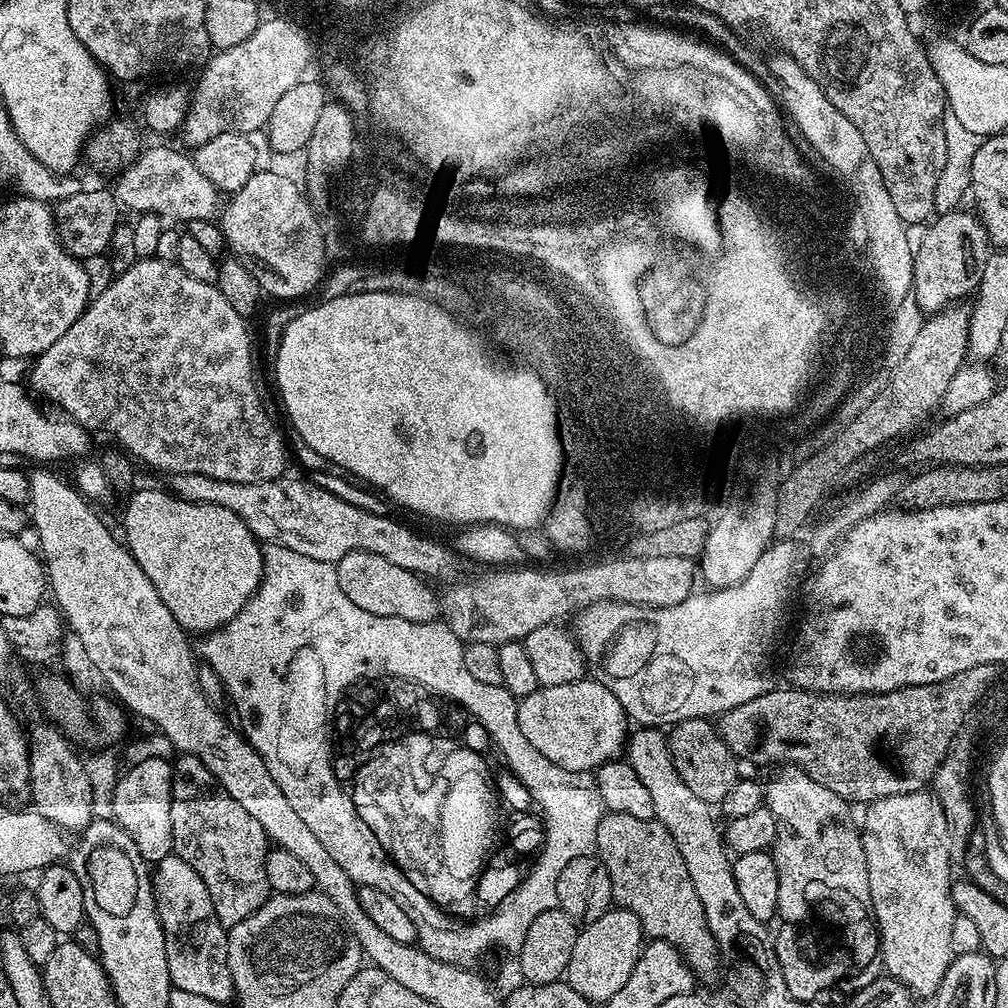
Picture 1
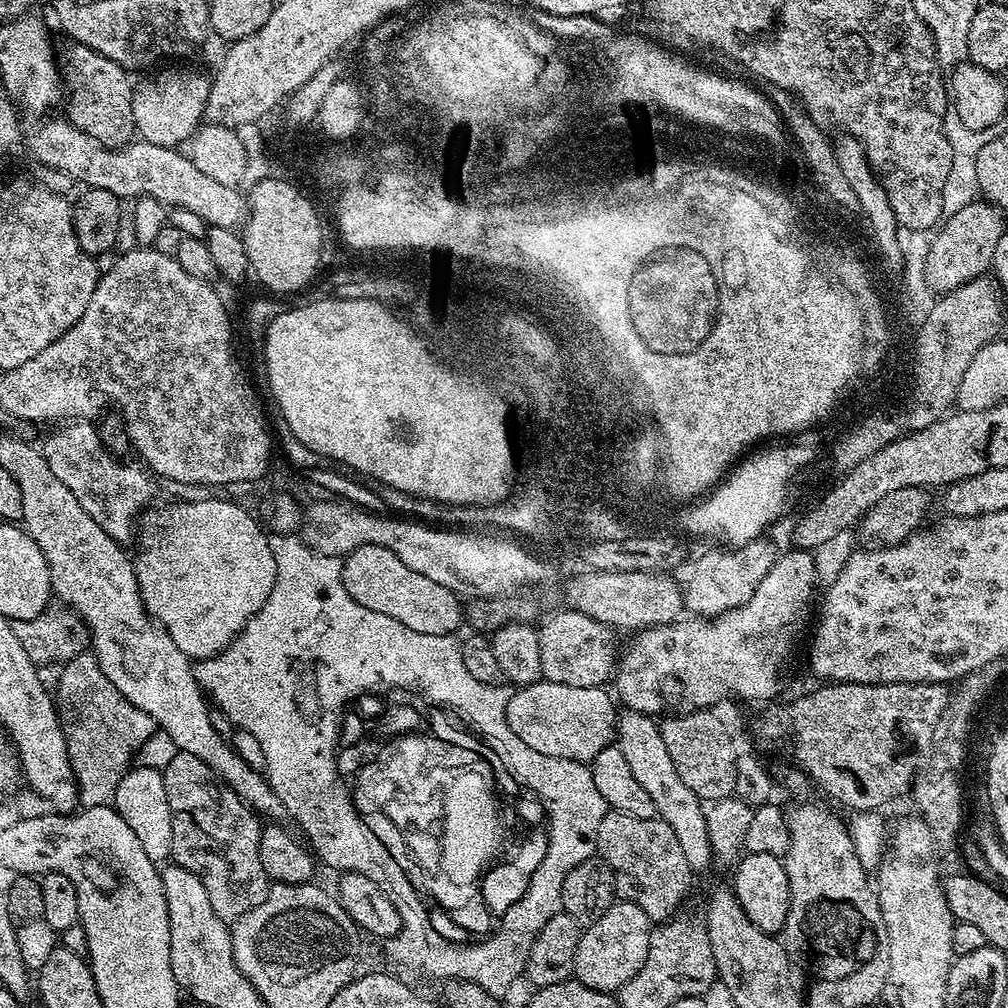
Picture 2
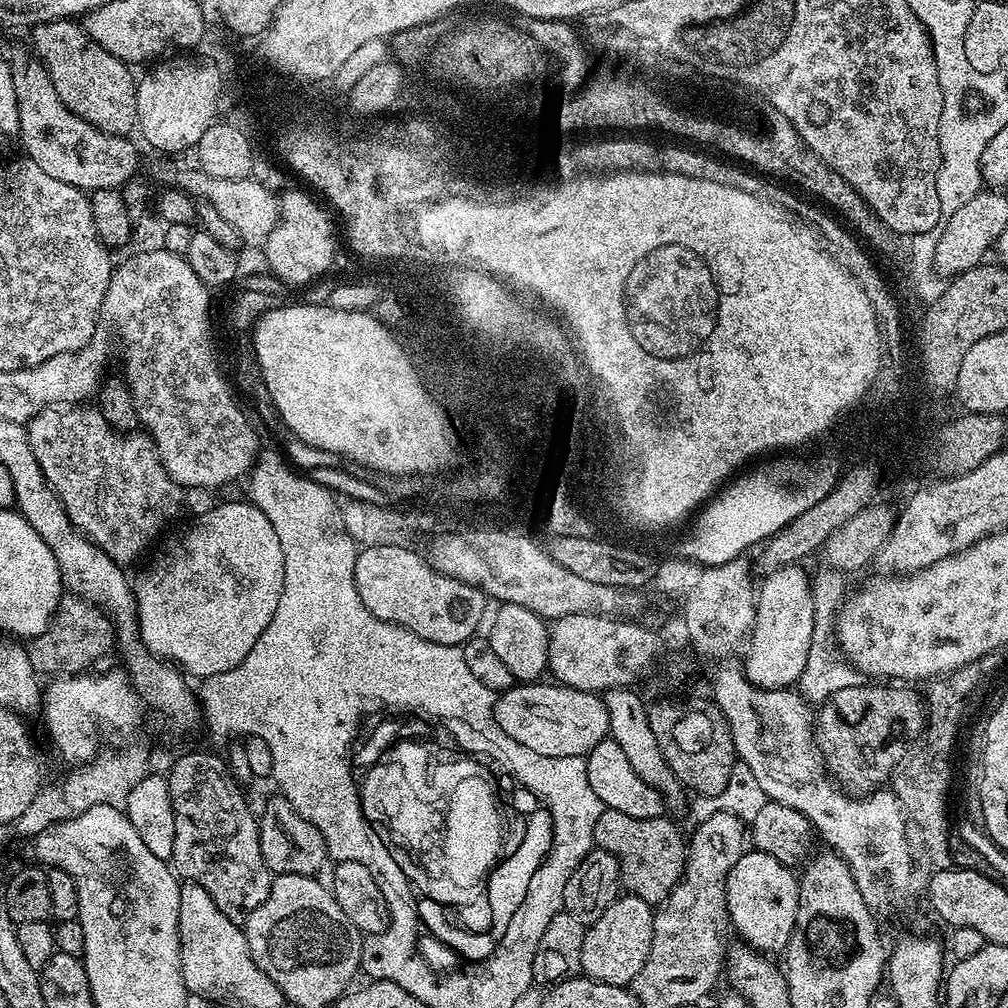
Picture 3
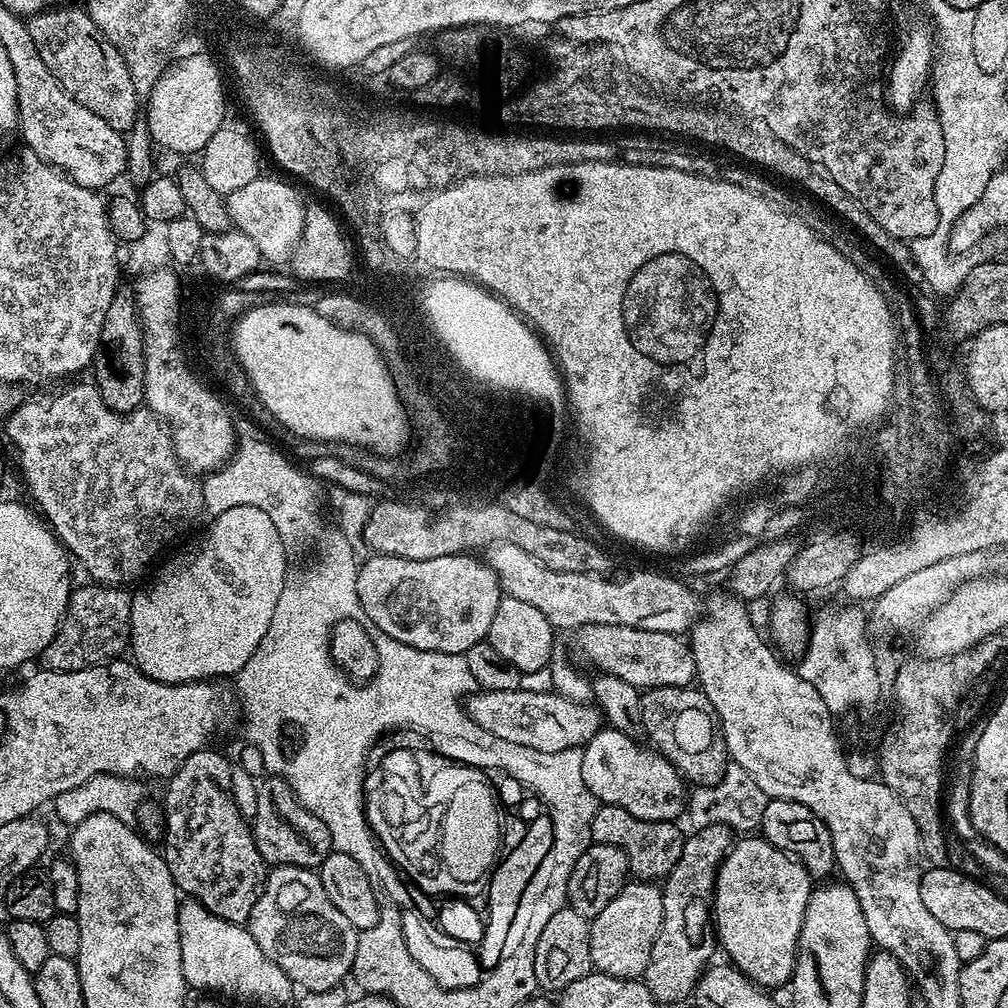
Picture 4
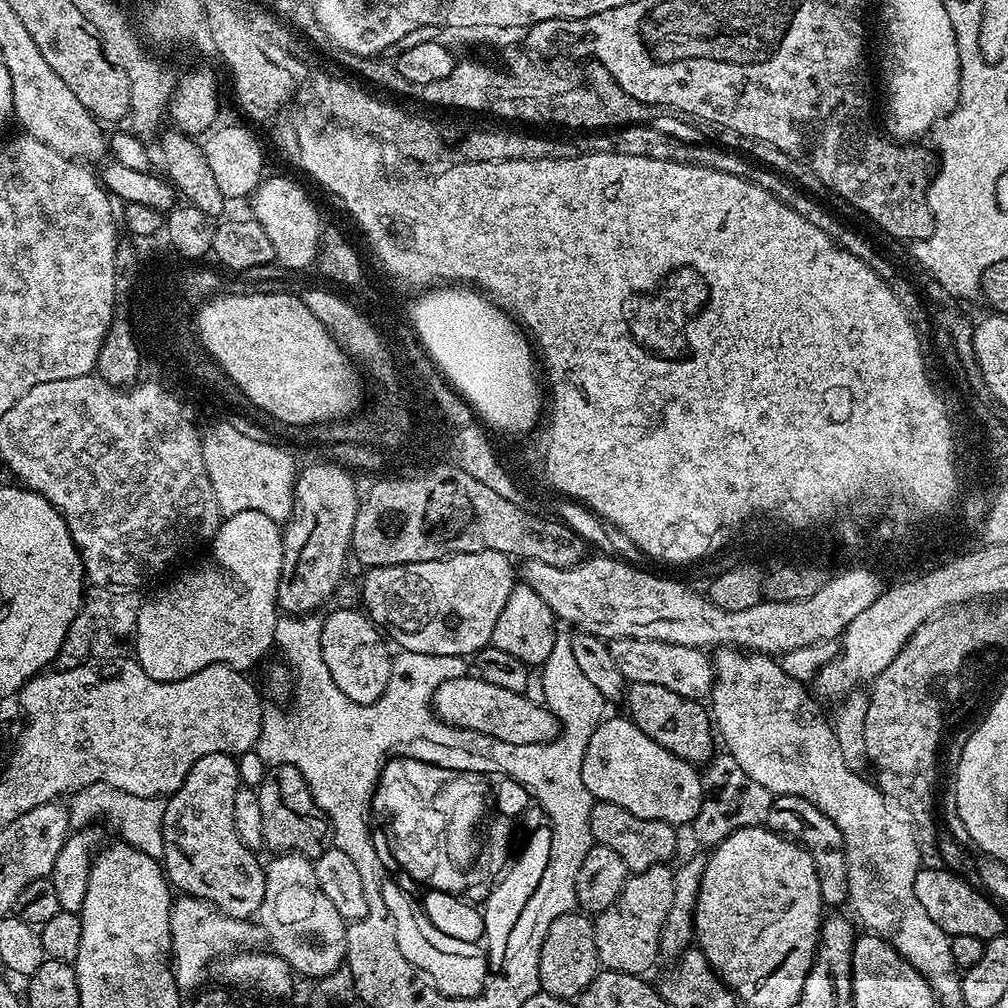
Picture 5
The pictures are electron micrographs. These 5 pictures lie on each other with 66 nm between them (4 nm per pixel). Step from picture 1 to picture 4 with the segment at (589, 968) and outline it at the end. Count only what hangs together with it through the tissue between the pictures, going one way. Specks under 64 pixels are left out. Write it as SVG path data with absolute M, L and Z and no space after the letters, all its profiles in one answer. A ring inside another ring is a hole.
M631 890L621 892L614 902L610 902L610 906L606 906L606 910L602 910L602 914L590 922L588 937L593 969L623 980L643 977L656 935L660 933L661 915L661 909L657 905L655 908L642 893Z

